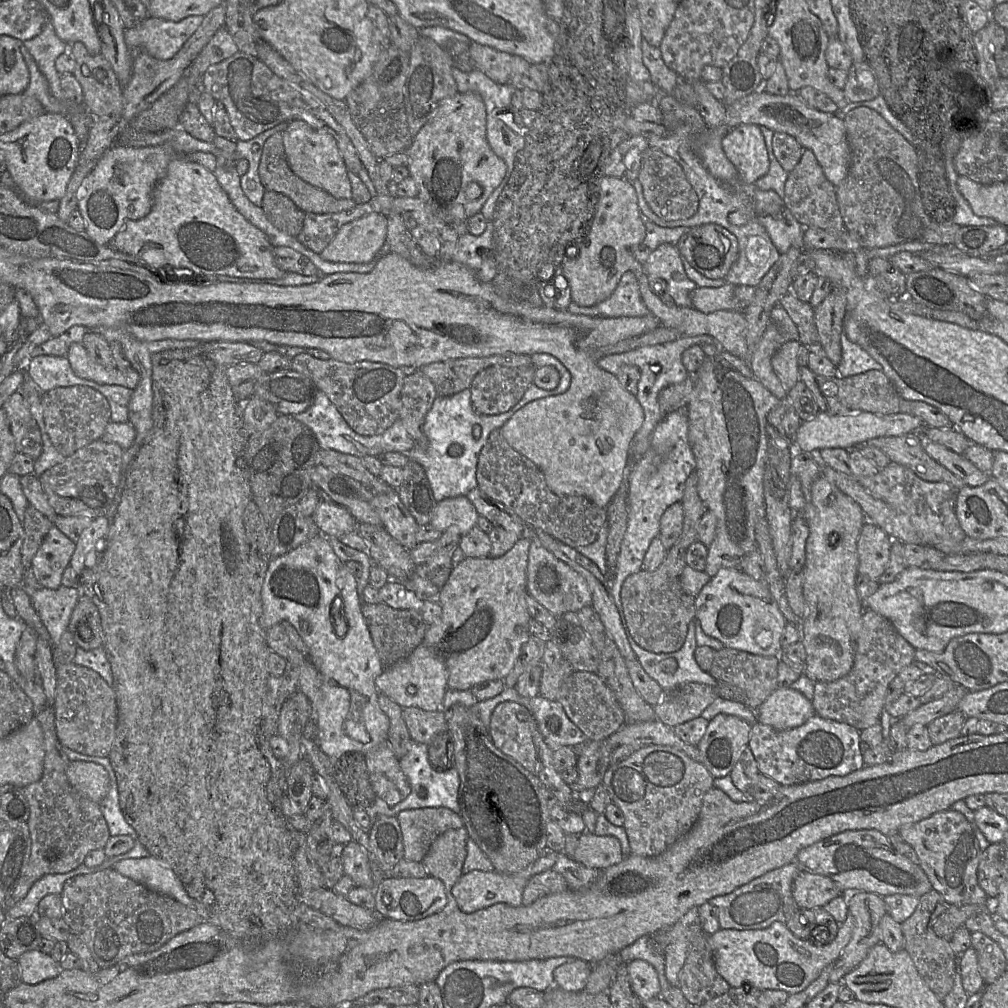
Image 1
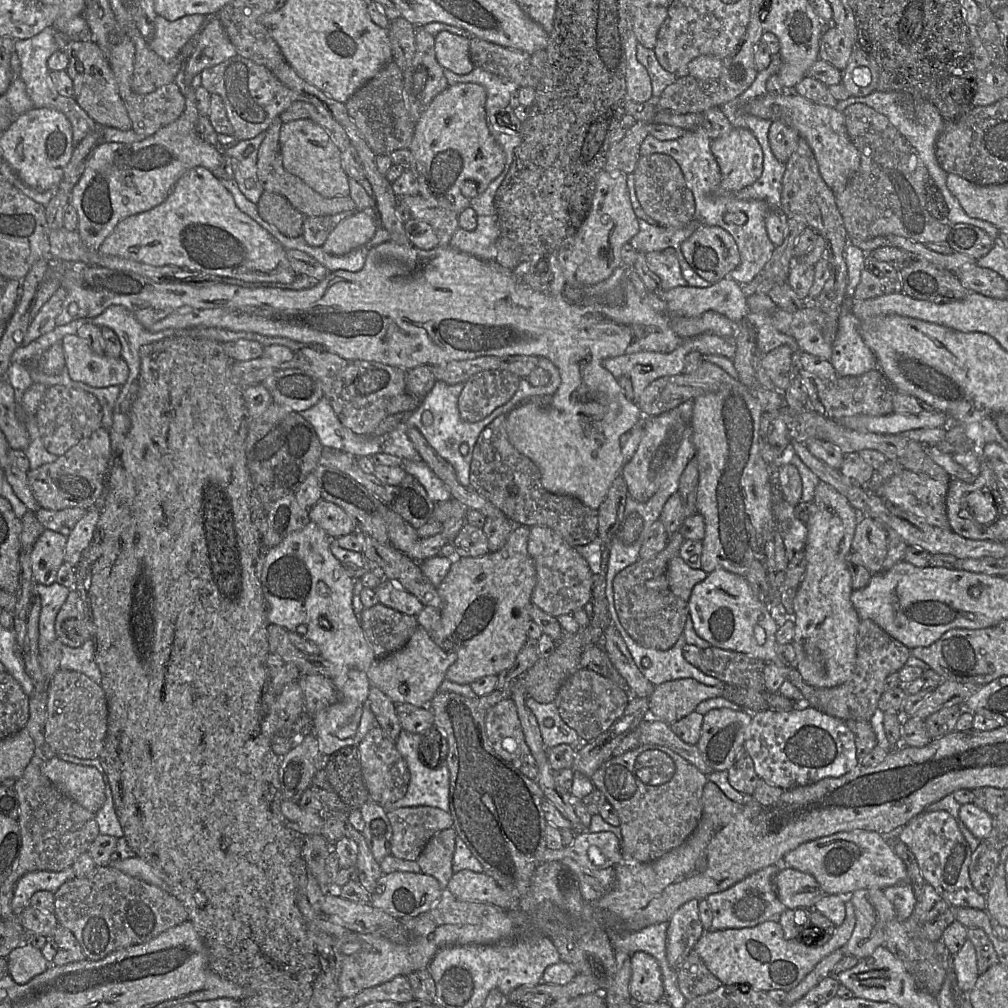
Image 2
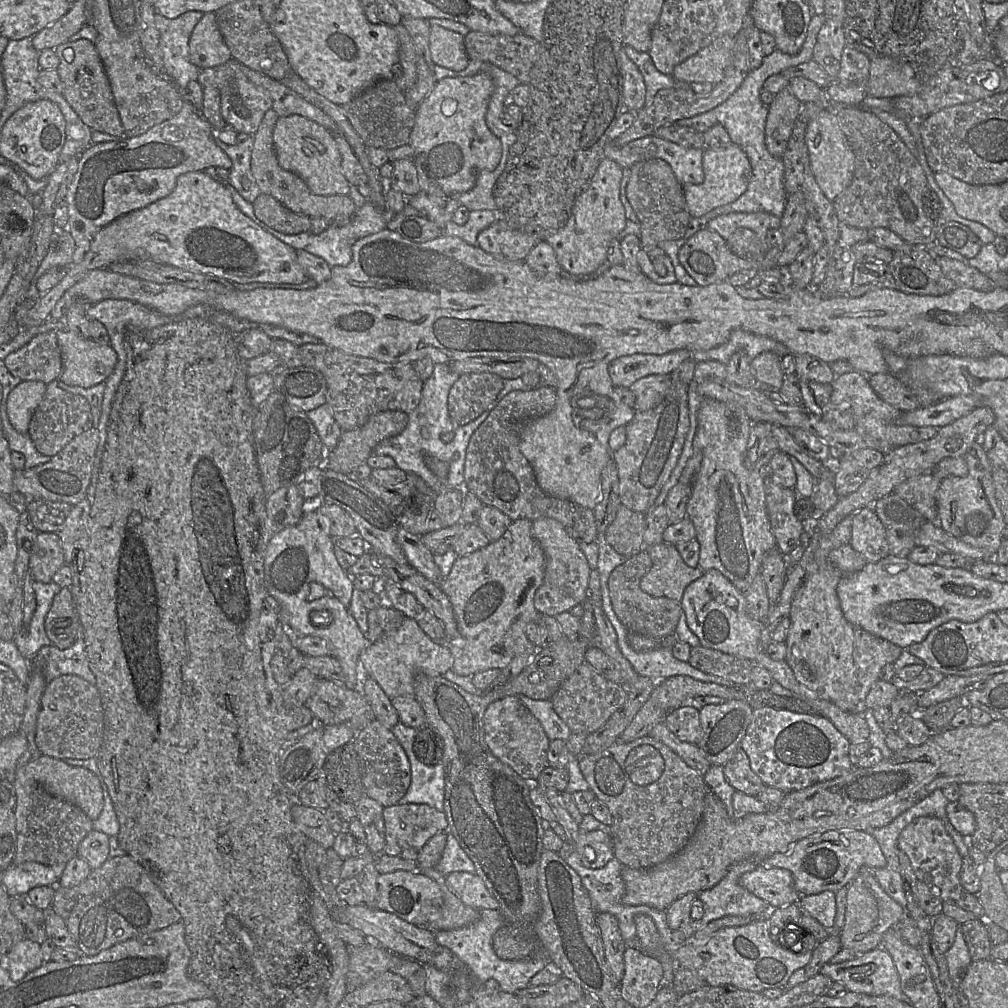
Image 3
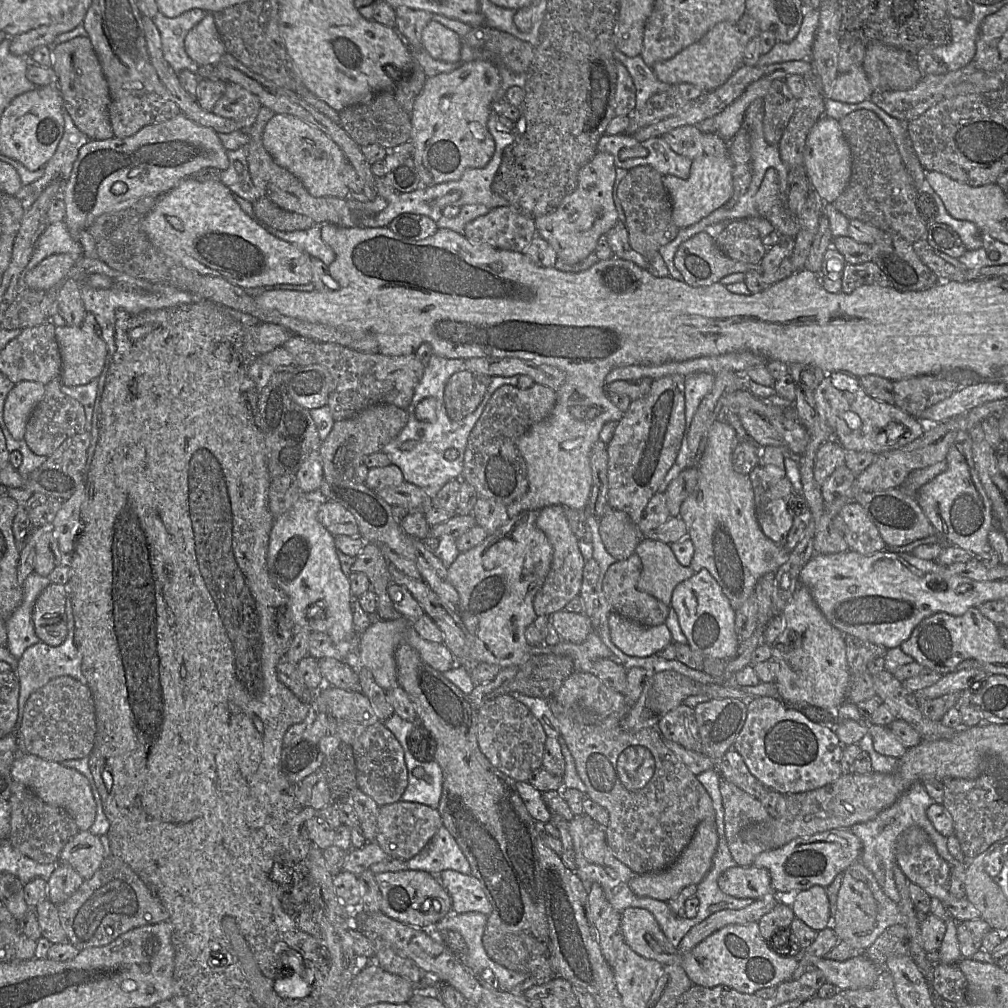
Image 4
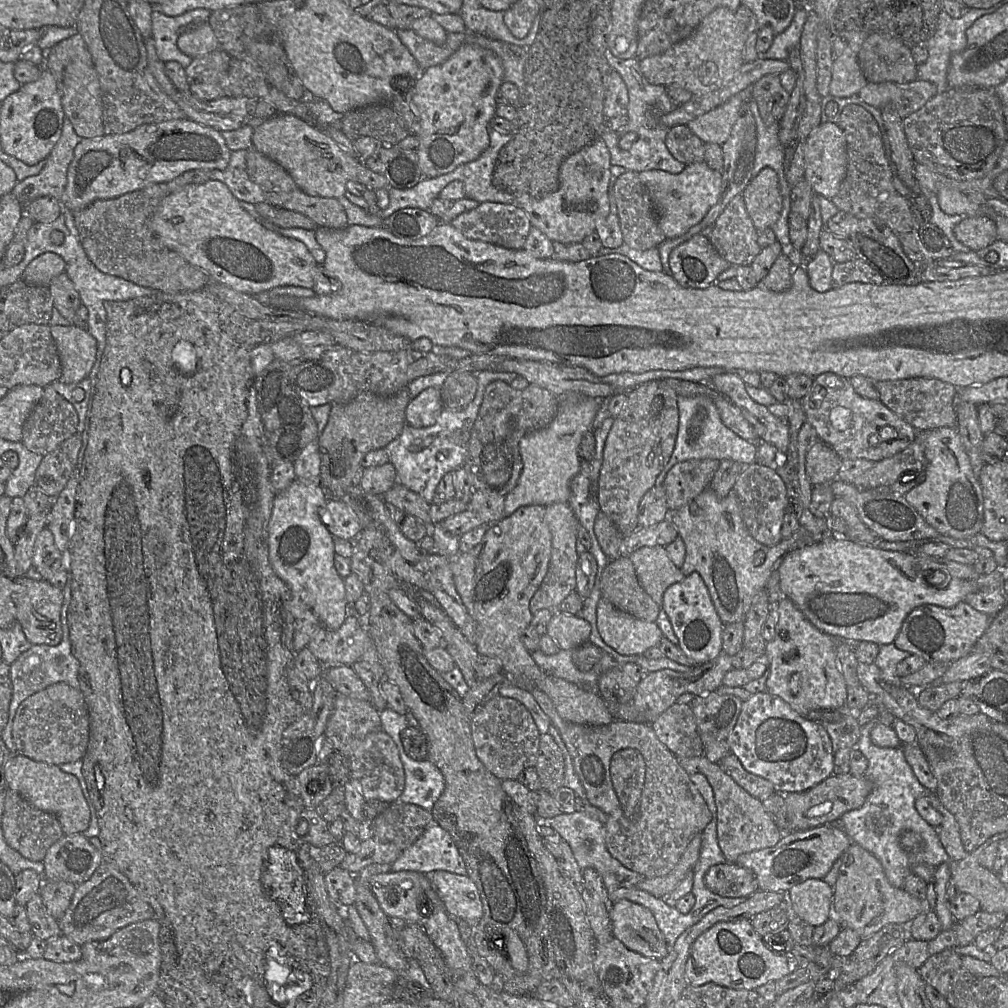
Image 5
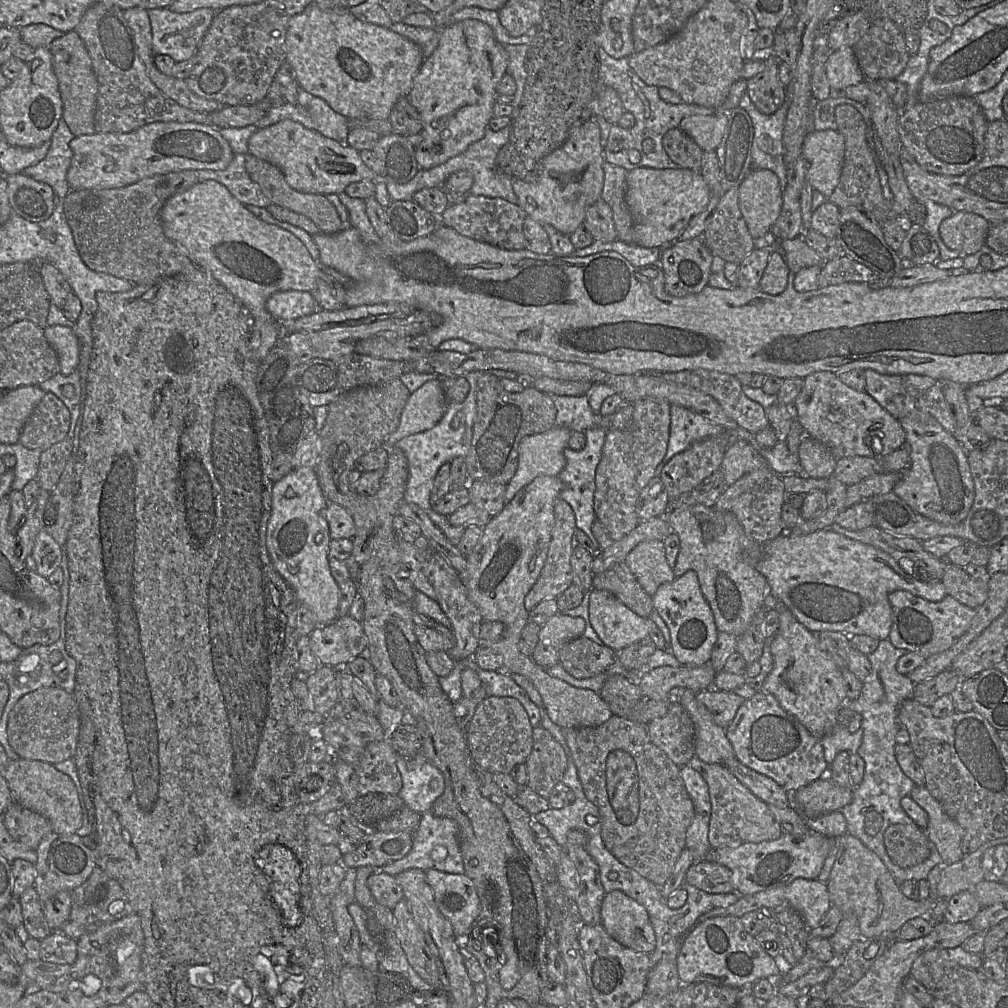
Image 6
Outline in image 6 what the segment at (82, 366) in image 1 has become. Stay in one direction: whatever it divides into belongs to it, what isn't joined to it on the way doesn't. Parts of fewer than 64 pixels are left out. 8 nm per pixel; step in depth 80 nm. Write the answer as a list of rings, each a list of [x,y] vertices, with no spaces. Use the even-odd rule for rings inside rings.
[[[61,325],[45,326],[44,336],[57,354],[60,372],[63,375],[72,374],[78,364],[80,346],[72,327]]]

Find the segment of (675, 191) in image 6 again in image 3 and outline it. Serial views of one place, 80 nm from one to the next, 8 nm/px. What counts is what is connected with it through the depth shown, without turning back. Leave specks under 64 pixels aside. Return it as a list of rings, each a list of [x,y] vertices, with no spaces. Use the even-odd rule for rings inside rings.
[[[731,142],[716,149],[706,148],[702,165],[704,181],[700,184],[683,186],[686,204],[692,218],[699,218],[715,208],[735,201],[747,190],[752,174],[747,154],[740,146]]]

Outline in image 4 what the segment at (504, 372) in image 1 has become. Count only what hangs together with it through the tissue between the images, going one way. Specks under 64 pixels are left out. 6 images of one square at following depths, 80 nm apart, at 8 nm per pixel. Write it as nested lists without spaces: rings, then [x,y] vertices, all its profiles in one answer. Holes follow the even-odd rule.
[[[462,370],[451,376],[444,390],[444,405],[451,419],[461,420],[474,412],[483,400],[491,376]]]

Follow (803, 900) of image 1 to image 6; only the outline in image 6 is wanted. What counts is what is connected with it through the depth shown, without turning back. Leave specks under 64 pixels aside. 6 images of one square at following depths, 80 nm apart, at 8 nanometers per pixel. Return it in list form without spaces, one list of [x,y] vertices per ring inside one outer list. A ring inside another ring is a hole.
[[[711,861],[695,862],[686,873],[685,884],[711,894],[735,892],[732,871]]]

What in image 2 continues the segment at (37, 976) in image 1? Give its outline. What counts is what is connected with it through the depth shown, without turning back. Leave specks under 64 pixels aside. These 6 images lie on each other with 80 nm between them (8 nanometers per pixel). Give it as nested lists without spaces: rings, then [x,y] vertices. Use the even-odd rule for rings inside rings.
[[[31,943],[15,948],[6,959],[9,975],[18,984],[28,983],[52,965],[44,958],[41,950]]]

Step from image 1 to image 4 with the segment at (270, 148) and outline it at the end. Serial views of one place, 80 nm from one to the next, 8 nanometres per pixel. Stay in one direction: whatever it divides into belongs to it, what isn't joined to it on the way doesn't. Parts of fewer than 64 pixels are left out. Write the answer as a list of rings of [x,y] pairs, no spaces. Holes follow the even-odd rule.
[[[261,106],[253,126],[245,130],[249,136],[249,152],[247,156],[248,171],[254,186],[261,191],[262,197],[267,198],[279,208],[311,218],[316,224],[334,224],[343,227],[356,225],[357,218],[348,207],[346,199],[336,197],[313,197],[305,189],[298,178],[288,170],[276,164],[262,143],[262,134],[268,121],[275,113]]]

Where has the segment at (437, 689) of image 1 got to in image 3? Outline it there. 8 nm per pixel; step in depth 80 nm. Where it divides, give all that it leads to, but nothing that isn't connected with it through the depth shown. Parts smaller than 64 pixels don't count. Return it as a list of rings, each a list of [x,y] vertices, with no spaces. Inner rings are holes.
[[[405,618],[397,630],[369,643],[359,655],[361,672],[373,678],[390,699],[399,696],[413,697],[418,674],[442,676],[451,670],[452,663],[452,653],[446,643],[432,640],[419,627],[417,619],[412,618]]]

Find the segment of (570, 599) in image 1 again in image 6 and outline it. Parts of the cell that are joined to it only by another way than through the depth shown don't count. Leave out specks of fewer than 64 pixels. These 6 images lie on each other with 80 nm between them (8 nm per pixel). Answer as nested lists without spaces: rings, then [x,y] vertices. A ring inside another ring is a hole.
[[[558,497],[554,503],[554,525],[546,561],[537,581],[524,599],[524,605],[528,612],[531,612],[537,604],[545,599],[556,599],[573,583],[570,559],[573,552],[573,538],[576,529],[573,509],[566,501]]]

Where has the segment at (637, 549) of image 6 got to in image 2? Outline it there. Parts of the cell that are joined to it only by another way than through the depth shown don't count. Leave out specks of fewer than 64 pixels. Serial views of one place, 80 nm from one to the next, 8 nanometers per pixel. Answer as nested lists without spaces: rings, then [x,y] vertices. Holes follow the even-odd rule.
[[[678,555],[670,560],[664,575],[647,580],[645,585],[656,591],[670,589],[677,597],[688,601],[694,586],[706,576],[707,573],[703,569],[689,567]]]

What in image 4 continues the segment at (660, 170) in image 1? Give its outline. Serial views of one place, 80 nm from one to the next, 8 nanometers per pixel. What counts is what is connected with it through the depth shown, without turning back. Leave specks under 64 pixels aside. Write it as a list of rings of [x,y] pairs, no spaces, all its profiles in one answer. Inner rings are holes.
[[[636,166],[629,169],[615,187],[630,247],[644,256],[659,252],[660,247],[674,240],[680,231],[672,220],[672,203],[662,178],[663,175],[651,166]]]

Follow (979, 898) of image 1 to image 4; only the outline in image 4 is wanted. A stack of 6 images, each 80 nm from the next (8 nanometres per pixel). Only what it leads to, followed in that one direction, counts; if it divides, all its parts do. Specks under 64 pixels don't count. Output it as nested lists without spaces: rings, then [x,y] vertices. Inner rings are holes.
[[[911,827],[898,837],[896,863],[910,882],[917,883],[928,892],[931,898],[937,898],[944,903],[957,922],[981,918],[979,910],[966,896],[956,897],[951,893],[951,866],[937,853],[935,845],[923,829]]]

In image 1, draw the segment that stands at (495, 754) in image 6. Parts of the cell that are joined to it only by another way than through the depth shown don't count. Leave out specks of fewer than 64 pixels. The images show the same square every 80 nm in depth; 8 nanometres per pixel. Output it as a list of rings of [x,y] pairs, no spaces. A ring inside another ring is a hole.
[[[505,701],[494,709],[488,733],[497,749],[536,774],[538,759],[533,742],[536,729],[536,720],[528,708],[516,702]]]

